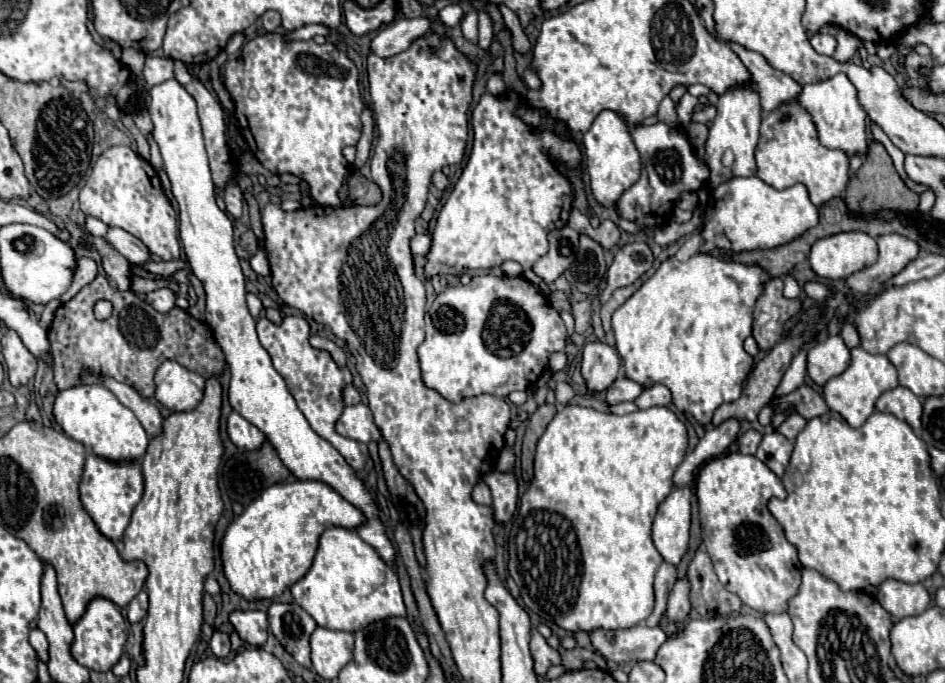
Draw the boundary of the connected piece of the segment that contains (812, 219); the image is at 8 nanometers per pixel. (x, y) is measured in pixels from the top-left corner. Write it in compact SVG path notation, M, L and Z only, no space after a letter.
M758 176L730 178L730 182L724 182L712 190L708 206L704 210L704 226L700 230L700 236L706 242L712 240L716 248L726 250L730 240L730 248L734 252L766 250L792 242L816 224L818 208L810 202L806 186L794 184L786 190L776 190L762 182Z

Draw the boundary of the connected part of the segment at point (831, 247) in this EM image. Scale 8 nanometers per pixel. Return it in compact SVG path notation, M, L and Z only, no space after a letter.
M840 232L814 242L810 266L820 278L838 280L876 262L876 240L864 232Z

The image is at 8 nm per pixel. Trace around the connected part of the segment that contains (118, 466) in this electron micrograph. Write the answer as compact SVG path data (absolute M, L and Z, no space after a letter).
M88 452L82 482L80 482L80 498L82 498L82 506L92 516L92 520L96 522L98 530L104 536L108 536L114 542L122 538L134 506L142 498L142 490L144 490L144 478L138 460L112 462Z

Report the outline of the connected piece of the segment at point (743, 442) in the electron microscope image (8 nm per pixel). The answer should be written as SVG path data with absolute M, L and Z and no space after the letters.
M748 430L746 434L742 434L738 438L738 446L740 446L740 452L742 454L756 454L756 448L760 444L762 436L756 432L756 430Z

